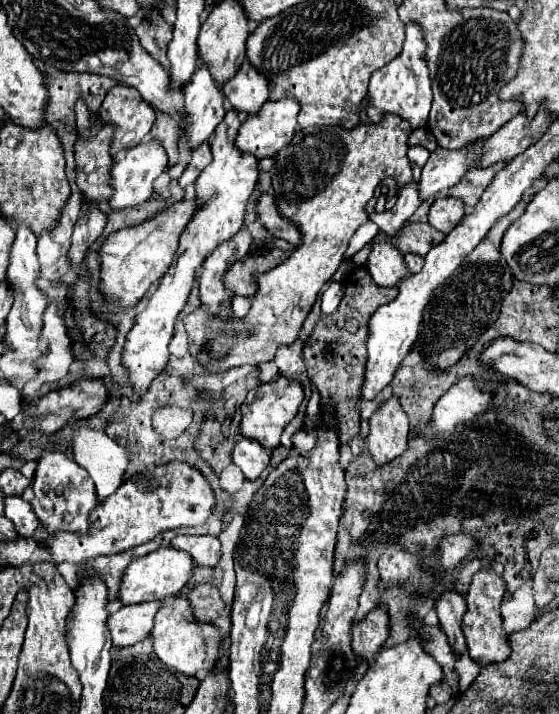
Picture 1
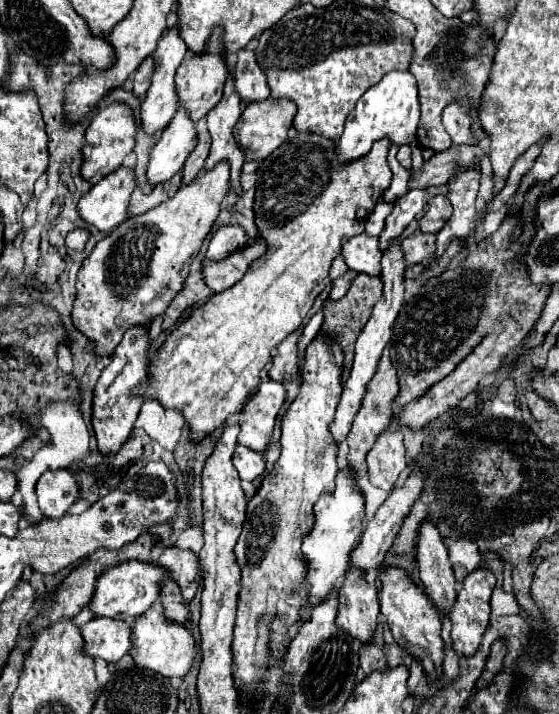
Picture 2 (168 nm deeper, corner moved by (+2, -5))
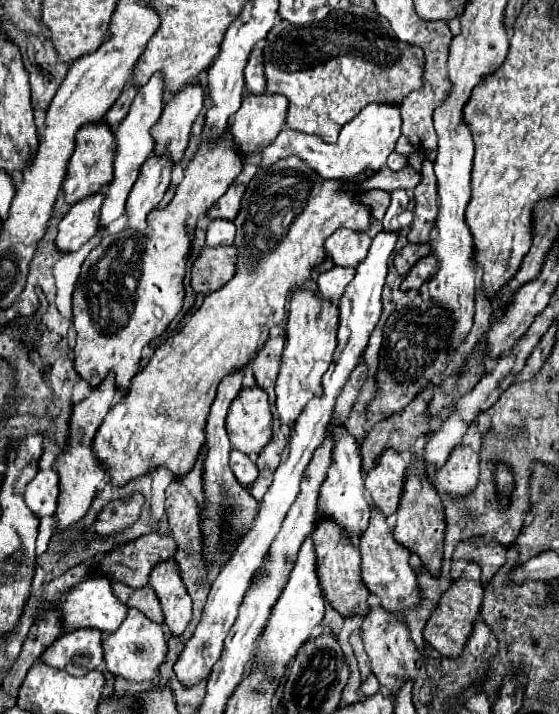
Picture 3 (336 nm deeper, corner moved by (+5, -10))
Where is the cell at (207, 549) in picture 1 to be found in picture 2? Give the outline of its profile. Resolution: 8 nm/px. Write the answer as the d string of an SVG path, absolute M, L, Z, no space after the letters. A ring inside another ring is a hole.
M167 547L161 557L157 559L157 565L163 567L171 579L181 587L181 597L183 603L189 603L201 585L199 577L199 565L197 565L197 555L189 549L177 549L177 547Z

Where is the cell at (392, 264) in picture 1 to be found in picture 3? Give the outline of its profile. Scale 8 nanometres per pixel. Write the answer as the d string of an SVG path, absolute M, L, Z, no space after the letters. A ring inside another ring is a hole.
M336 230L328 240L326 240L326 252L334 260L336 266L348 266L356 268L362 258L366 258L370 250L370 236L366 232L354 232L354 230Z

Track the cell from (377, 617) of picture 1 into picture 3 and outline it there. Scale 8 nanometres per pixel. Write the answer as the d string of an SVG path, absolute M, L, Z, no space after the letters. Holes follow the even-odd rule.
M320 522L314 532L316 542L316 556L318 556L318 578L322 592L330 606L344 618L354 616L366 616L370 612L368 608L368 588L364 586L360 578L360 552L356 546L352 546L348 540L342 540L340 528L334 526L334 522Z

